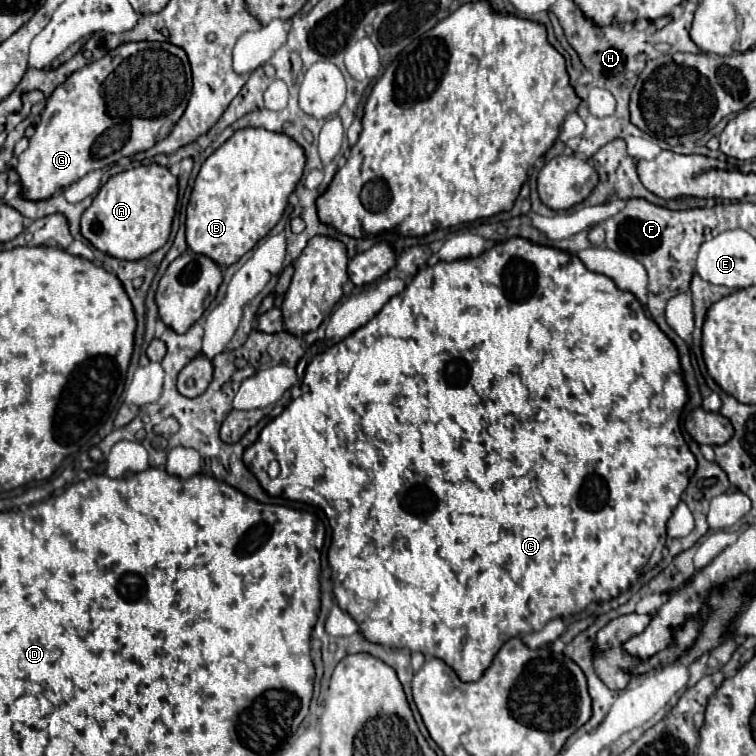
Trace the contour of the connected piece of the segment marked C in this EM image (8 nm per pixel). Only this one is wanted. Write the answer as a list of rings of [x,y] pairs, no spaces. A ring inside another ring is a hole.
[[[514,237],[508,241],[496,243],[492,249],[484,251],[478,257],[456,259],[450,263],[438,261],[432,267],[420,269],[414,275],[414,279],[406,285],[406,289],[402,293],[394,295],[372,321],[368,321],[366,325],[362,325],[360,329],[356,329],[354,333],[350,333],[342,341],[332,343],[328,349],[318,353],[306,367],[306,375],[302,379],[302,395],[296,397],[278,417],[274,417],[260,431],[256,443],[252,443],[244,451],[244,463],[256,475],[256,479],[268,491],[268,495],[286,497],[292,501],[304,501],[304,503],[320,507],[326,513],[328,523],[332,527],[332,545],[328,551],[328,563],[332,567],[334,597],[336,597],[340,609],[350,613],[350,617],[358,623],[360,631],[364,633],[364,637],[368,641],[384,645],[384,647],[396,647],[396,649],[408,647],[410,651],[420,651],[424,655],[438,657],[438,659],[446,661],[458,673],[458,677],[462,681],[478,681],[482,677],[484,669],[488,669],[488,665],[492,663],[492,657],[504,645],[504,641],[518,637],[518,635],[540,631],[550,619],[576,615],[582,609],[586,609],[592,601],[610,601],[610,599],[618,597],[622,591],[626,591],[630,587],[632,581],[636,581],[642,573],[650,571],[662,559],[662,551],[666,545],[666,521],[672,515],[674,507],[680,503],[684,489],[688,487],[688,471],[690,471],[690,477],[696,471],[696,457],[692,455],[688,443],[684,441],[682,429],[680,429],[680,415],[682,415],[682,409],[686,403],[688,403],[688,389],[684,383],[676,345],[646,315],[644,307],[634,297],[634,293],[622,291],[616,287],[616,283],[610,277],[586,269],[586,265],[572,253],[566,253],[562,249],[548,247],[548,245],[536,245],[524,237]],[[632,331],[636,331],[642,337],[632,341],[632,337],[630,337]],[[400,397],[428,397],[428,401],[400,401]],[[272,459],[276,459],[280,463],[280,475],[276,479],[268,477],[268,463]],[[388,613],[392,613],[392,641],[388,641]]]

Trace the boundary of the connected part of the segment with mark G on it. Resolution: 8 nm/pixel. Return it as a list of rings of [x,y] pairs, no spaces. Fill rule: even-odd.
[[[138,41],[124,43],[102,59],[84,65],[80,71],[72,73],[56,91],[50,95],[40,121],[34,127],[28,149],[18,155],[18,165],[14,167],[20,175],[22,193],[32,201],[48,199],[56,191],[82,179],[94,169],[102,169],[116,163],[122,157],[136,155],[150,149],[156,141],[164,139],[172,127],[182,117],[186,103],[192,95],[192,73],[184,49],[168,41]]]

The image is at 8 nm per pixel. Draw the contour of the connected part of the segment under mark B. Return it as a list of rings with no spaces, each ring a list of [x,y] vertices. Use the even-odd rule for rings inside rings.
[[[262,127],[238,129],[224,145],[220,145],[202,165],[192,197],[186,209],[186,241],[188,247],[196,253],[212,257],[222,267],[236,263],[244,253],[248,253],[270,229],[282,219],[282,213],[288,205],[288,197],[302,179],[306,165],[304,149],[288,135],[266,131]]]

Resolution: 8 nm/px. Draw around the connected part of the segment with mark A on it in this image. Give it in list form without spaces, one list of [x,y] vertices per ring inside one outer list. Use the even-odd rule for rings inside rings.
[[[158,163],[140,165],[110,177],[100,187],[92,205],[82,215],[80,231],[96,249],[112,257],[136,261],[140,257],[148,257],[148,253],[154,253],[168,241],[176,203],[178,177]]]

